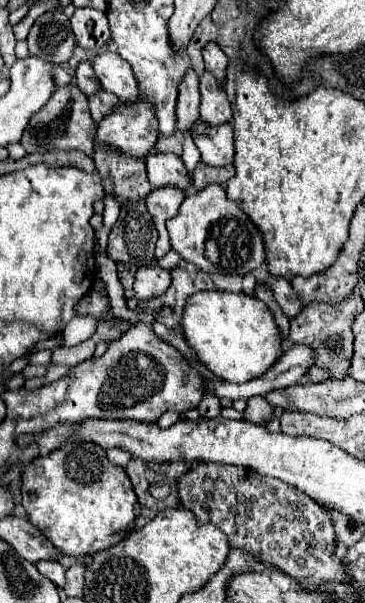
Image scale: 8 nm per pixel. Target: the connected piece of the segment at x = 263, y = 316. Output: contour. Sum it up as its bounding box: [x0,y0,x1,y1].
[182,291,282,383]

